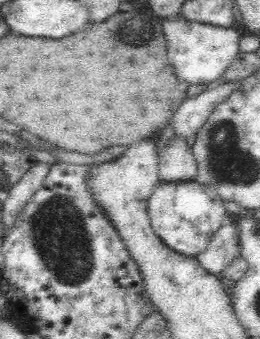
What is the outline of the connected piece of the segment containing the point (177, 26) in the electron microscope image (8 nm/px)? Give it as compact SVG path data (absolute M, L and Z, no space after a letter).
M180 16L160 20L166 35L168 62L172 64L178 77L189 85L210 85L217 81L239 53L241 35L232 27L198 23Z

